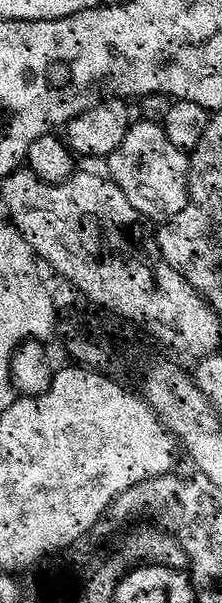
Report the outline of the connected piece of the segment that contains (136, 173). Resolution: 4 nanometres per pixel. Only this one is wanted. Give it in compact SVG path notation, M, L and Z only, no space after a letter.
M144 120L132 121L127 130L123 133L121 144L113 148L113 152L106 155L106 173L121 192L125 192L125 200L133 204L133 208L144 219L152 218L155 224L166 223L167 219L177 216L181 208L185 208L187 203L187 164L188 155L184 151L178 150L173 144L169 144L169 136L165 136L162 125L158 122L148 122Z

